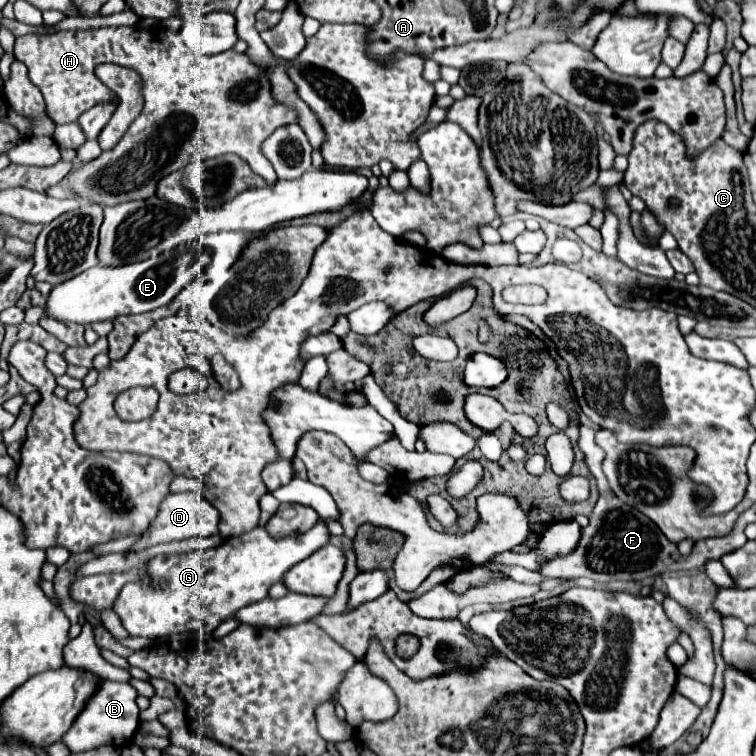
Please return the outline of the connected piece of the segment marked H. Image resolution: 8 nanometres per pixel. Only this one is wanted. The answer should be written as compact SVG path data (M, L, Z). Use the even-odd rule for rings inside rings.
M163 26L153 28L99 28L99 30L87 30L87 32L59 32L59 36L21 36L15 40L15 58L21 60L29 70L29 80L41 90L45 104L47 104L47 116L56 125L77 121L82 113L101 102L115 102L119 100L115 92L111 92L97 76L95 66L99 64L119 64L125 68L135 70L143 80L143 110L141 114L131 122L125 136L119 140L119 144L103 152L97 160L83 164L79 172L65 178L67 186L77 192L83 200L95 202L101 206L115 206L129 200L141 200L155 194L155 188L161 178L167 174L187 166L195 160L209 160L223 154L237 154L241 160L245 160L251 170L261 176L267 186L275 184L277 176L271 168L269 160L261 154L263 140L275 132L279 126L297 124L299 116L293 108L289 108L283 102L277 102L271 90L269 76L263 66L255 64L245 52L239 54L235 50L227 50L213 56L197 56L193 52L187 52L183 44L179 42L177 34ZM205 100L205 120L199 114L199 106Z

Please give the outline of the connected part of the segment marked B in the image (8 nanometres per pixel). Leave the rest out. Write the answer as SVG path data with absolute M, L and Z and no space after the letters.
M101 680L97 692L93 698L87 702L85 710L77 716L75 724L71 730L61 738L71 752L85 752L103 744L111 746L123 746L131 742L137 726L139 726L139 708L137 708L137 692L131 684L121 684L121 682L111 682L111 680Z

